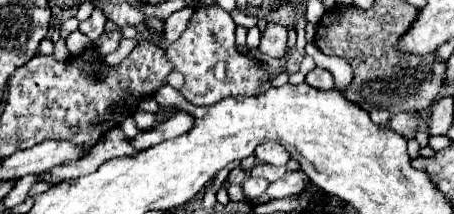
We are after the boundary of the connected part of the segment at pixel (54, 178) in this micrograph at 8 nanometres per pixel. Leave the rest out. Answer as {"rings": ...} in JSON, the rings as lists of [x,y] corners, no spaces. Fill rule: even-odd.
{"rings":[[[113,128],[105,134],[105,138],[81,160],[77,162],[69,162],[63,166],[57,166],[53,170],[47,170],[41,174],[41,180],[53,184],[59,184],[63,180],[71,180],[75,176],[83,176],[89,172],[95,172],[103,162],[107,162],[109,158],[115,156],[133,156],[139,150],[133,150],[133,146],[129,146],[129,140],[125,138],[121,128]]]}

